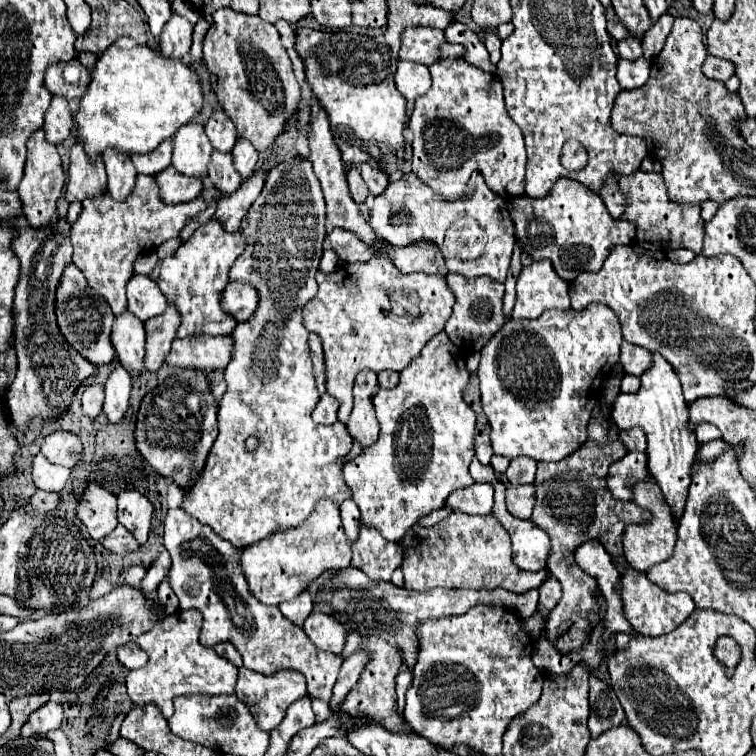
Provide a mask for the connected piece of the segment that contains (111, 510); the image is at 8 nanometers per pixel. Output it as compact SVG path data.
M89 483L83 503L77 507L77 517L87 527L91 539L101 543L117 527L117 497L97 483Z

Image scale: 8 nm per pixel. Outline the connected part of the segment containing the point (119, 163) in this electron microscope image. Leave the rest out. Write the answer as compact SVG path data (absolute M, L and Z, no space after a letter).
M107 149L103 151L103 163L107 169L107 195L117 201L127 199L137 181L137 169L133 167L129 155Z

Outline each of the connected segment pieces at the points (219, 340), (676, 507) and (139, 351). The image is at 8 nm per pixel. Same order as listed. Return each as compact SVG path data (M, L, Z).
M201 335L201 337L175 339L165 363L177 369L217 371L227 367L231 359L231 347L233 341L229 335L219 335L219 337Z
M659 353L653 355L651 369L647 369L641 375L641 389L637 393L617 395L613 409L611 409L611 417L619 429L631 429L633 425L641 427L645 433L651 429L651 437L647 437L647 459L649 459L647 467L649 467L649 473L655 477L657 485L663 489L663 495L667 503L671 505L673 513L677 513L679 517L683 513L685 499L687 499L687 487L691 483L689 475L691 475L691 463L697 451L697 441L703 443L703 441L721 437L717 427L709 423L697 425L695 429L697 439L693 433L689 433L687 405L683 399L679 377L675 377L675 369L671 369L671 365L667 365L667 361L659 357Z
M129 311L123 315L115 317L113 331L111 331L111 341L121 355L121 365L131 373L131 375L141 375L145 373L143 369L143 357L145 357L145 329L143 323Z

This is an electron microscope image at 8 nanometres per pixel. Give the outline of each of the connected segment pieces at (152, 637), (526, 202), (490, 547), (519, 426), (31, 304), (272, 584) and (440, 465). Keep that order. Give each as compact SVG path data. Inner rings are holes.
M179 609L177 613L161 619L153 629L139 635L135 641L147 655L149 661L143 669L129 671L125 685L135 705L155 703L161 713L169 719L173 715L173 697L179 695L231 695L237 681L237 667L215 653L213 647L203 647L199 641L201 617L199 609Z
M561 177L541 199L527 195L511 197L509 211L515 221L515 237L523 251L533 259L551 259L557 275L565 281L573 281L583 271L599 271L615 245L635 241L635 225L623 219L613 221L603 199L569 177Z
M453 511L441 523L429 527L429 533L421 545L407 547L401 571L405 575L405 587L409 591L431 591L431 589L495 589L505 587L507 591L525 593L539 587L547 569L529 573L519 569L511 557L511 539L497 517L493 515L467 515Z
M589 305L587 309L583 311L559 311L559 309L553 309L553 311L547 311L543 313L541 317L537 319L509 319L503 329L499 329L499 333L495 333L487 345L483 345L481 349L481 367L479 367L479 373L481 373L481 403L483 403L483 411L489 419L489 427L491 427L491 445L493 445L493 451L497 455L503 455L507 459L515 459L519 455L527 455L535 461L559 461L563 457L567 457L569 453L573 453L575 449L579 449L579 445L587 439L587 433L585 433L585 427L591 419L591 413L595 409L595 405L599 403L599 393L603 391L603 385L605 385L605 379L611 375L611 369L613 365L619 361L619 347L621 347L621 341L623 341L623 335L621 335L621 325L619 325L619 319L615 317L615 313L611 313L611 309L607 309L607 305Z
M17 215L13 219L13 229L15 237L11 249L21 263L13 301L13 347L17 351L19 367L11 387L7 387L5 405L13 425L25 431L35 417L53 419L67 409L73 391L83 379L95 373L95 367L65 341L55 319L55 291L65 267L73 263L69 223L65 219L55 219L43 229L31 229L25 223L25 217Z
M329 499L319 501L315 511L295 529L279 531L259 543L243 549L241 567L249 583L251 595L265 605L279 605L297 597L319 573L327 569L347 567L351 563L351 547L339 517L339 507Z
M441 331L423 347L421 355L401 371L395 389L379 391L375 395L373 403L381 423L379 439L343 467L343 479L353 491L353 501L361 511L363 525L375 525L387 541L399 541L413 523L431 511L441 509L451 491L473 483L469 463L475 457L475 411L463 401L467 381L469 371L465 367L465 357Z

